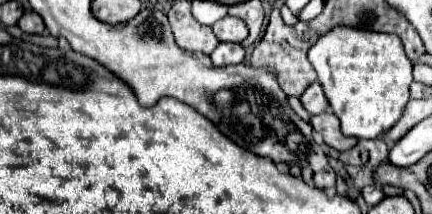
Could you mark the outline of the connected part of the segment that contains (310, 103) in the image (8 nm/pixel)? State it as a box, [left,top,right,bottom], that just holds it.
[300,83,328,115]

